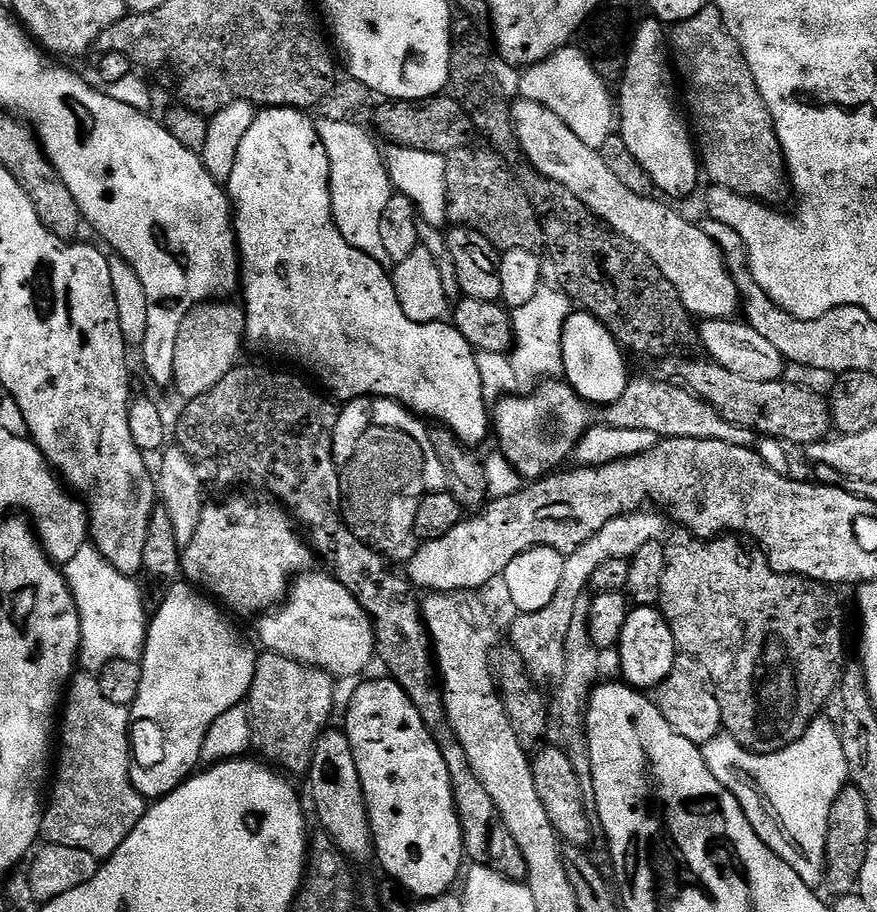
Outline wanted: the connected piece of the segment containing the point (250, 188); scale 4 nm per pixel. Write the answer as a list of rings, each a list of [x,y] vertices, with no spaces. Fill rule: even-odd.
[[[265,108],[257,111],[254,122],[250,126],[250,130],[246,130],[246,138],[242,138],[242,146],[238,146],[238,158],[234,162],[234,174],[230,174],[230,178],[226,181],[226,191],[228,199],[230,201],[230,207],[234,213],[234,227],[236,229],[236,242],[238,245],[238,251],[240,253],[240,279],[242,281],[242,293],[244,292],[244,300],[242,299],[242,307],[244,310],[244,317],[246,318],[246,326],[244,327],[244,334],[249,345],[253,344],[256,348],[269,348],[272,352],[277,352],[280,356],[285,356],[288,360],[293,360],[296,364],[301,364],[305,368],[305,373],[313,372],[322,383],[323,387],[327,389],[329,393],[337,401],[349,402],[355,400],[357,397],[365,398],[383,398],[385,400],[397,400],[399,404],[403,404],[405,408],[419,414],[421,417],[427,418],[432,422],[439,422],[443,427],[450,429],[456,437],[459,438],[460,443],[465,446],[477,446],[483,442],[487,436],[490,436],[490,404],[484,394],[484,387],[482,386],[482,374],[478,370],[478,362],[476,361],[476,352],[470,346],[470,342],[466,342],[466,338],[462,338],[462,334],[451,323],[437,322],[435,324],[419,324],[414,322],[410,318],[406,318],[406,314],[402,310],[402,306],[398,302],[398,294],[394,290],[394,282],[390,275],[389,269],[384,269],[378,261],[375,260],[375,255],[369,254],[365,249],[355,248],[351,242],[349,242],[344,235],[338,230],[336,225],[336,219],[332,216],[332,191],[330,190],[330,158],[326,154],[326,146],[322,142],[320,137],[319,127],[314,123],[307,111],[299,108]]]

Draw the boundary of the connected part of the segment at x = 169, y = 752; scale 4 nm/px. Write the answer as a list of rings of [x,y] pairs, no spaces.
[[[181,582],[174,586],[174,590],[170,590],[170,594],[166,594],[164,600],[159,601],[157,608],[160,609],[157,610],[156,617],[153,620],[151,617],[150,623],[146,628],[144,655],[140,664],[140,669],[142,670],[142,686],[138,690],[138,698],[130,706],[130,716],[132,719],[130,724],[130,739],[132,741],[132,784],[145,798],[152,802],[159,800],[161,796],[169,796],[178,785],[184,783],[189,776],[197,771],[198,765],[196,763],[201,763],[204,754],[204,740],[207,738],[209,732],[211,732],[217,722],[223,721],[231,713],[228,711],[239,700],[241,703],[247,697],[250,686],[254,682],[254,670],[256,669],[258,659],[257,649],[252,649],[240,637],[239,630],[211,602],[213,603],[203,591],[197,590],[191,583]]]

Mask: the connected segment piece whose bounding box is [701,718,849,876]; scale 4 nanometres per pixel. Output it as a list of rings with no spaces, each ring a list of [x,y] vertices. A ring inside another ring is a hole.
[[[817,718],[811,726],[790,746],[777,752],[751,752],[726,731],[718,735],[701,747],[707,768],[731,793],[738,798],[737,808],[742,811],[747,820],[755,819],[755,812],[750,804],[756,804],[765,820],[757,829],[758,838],[781,857],[791,869],[803,876],[823,875],[825,856],[825,836],[832,804],[838,794],[849,783],[846,754],[840,751],[840,732],[837,725],[825,718]]]

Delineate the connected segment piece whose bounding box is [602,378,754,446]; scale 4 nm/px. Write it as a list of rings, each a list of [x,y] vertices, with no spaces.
[[[629,379],[622,398],[603,409],[602,420],[607,427],[626,430],[650,430],[658,438],[698,438],[721,440],[727,444],[753,443],[753,429],[726,422],[705,400],[700,400],[679,383],[659,384],[656,380]]]

